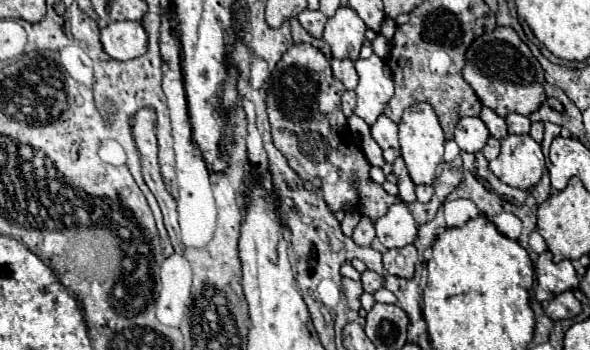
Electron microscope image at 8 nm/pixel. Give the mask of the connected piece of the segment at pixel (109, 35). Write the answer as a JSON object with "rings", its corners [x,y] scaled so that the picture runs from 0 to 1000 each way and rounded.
{"rings":[[[234,60],[186,66],[169,89],[173,140],[197,174],[214,174],[244,157],[247,94]]]}

